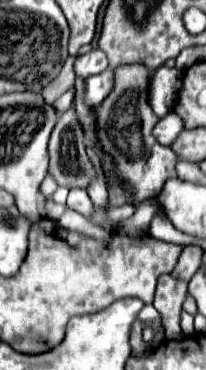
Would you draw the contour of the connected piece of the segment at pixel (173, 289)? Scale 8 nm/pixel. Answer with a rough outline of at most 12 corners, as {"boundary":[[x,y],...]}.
{"boundary":[[159,277],[153,305],[163,317],[167,339],[179,327],[187,281]]}

